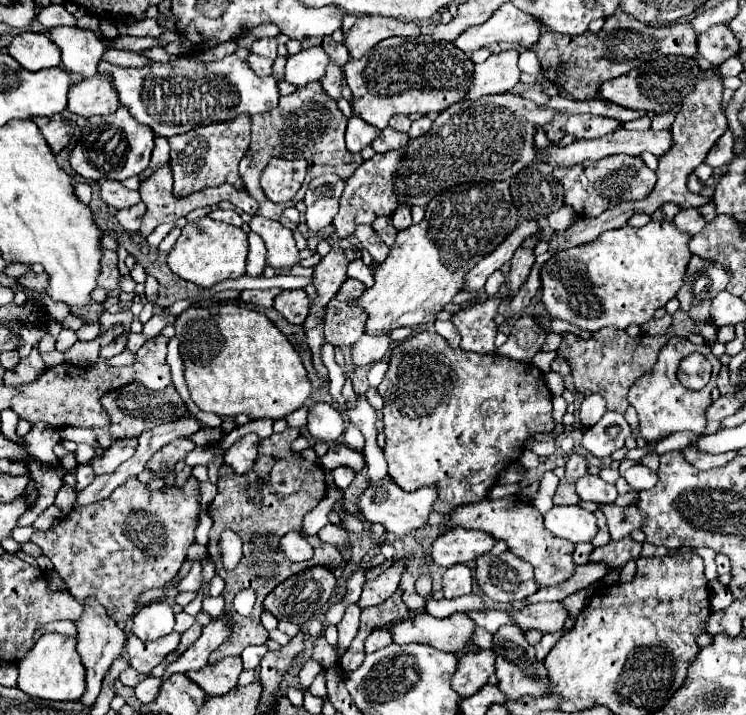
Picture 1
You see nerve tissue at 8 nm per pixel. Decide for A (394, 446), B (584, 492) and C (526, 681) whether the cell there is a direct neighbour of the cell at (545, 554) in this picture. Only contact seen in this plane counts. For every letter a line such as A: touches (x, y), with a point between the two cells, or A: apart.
A: touches (468, 503)
B: apart
C: apart

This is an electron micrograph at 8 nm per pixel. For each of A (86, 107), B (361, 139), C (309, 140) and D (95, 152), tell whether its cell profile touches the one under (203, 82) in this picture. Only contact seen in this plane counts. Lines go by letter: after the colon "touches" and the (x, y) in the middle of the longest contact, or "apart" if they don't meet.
A: touches (116, 92)
B: apart
C: touches (267, 110)
D: touches (138, 120)

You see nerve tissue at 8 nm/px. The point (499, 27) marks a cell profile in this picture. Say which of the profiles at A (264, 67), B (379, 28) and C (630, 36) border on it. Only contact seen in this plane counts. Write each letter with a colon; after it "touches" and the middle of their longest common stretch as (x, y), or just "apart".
A: apart
B: apart
C: touches (539, 37)

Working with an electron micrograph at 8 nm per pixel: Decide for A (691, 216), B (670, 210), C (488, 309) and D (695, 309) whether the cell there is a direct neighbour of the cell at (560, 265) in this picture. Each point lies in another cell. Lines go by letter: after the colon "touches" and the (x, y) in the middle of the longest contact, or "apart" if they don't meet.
A: touches (680, 229)
B: touches (662, 219)
C: apart
D: touches (684, 276)

